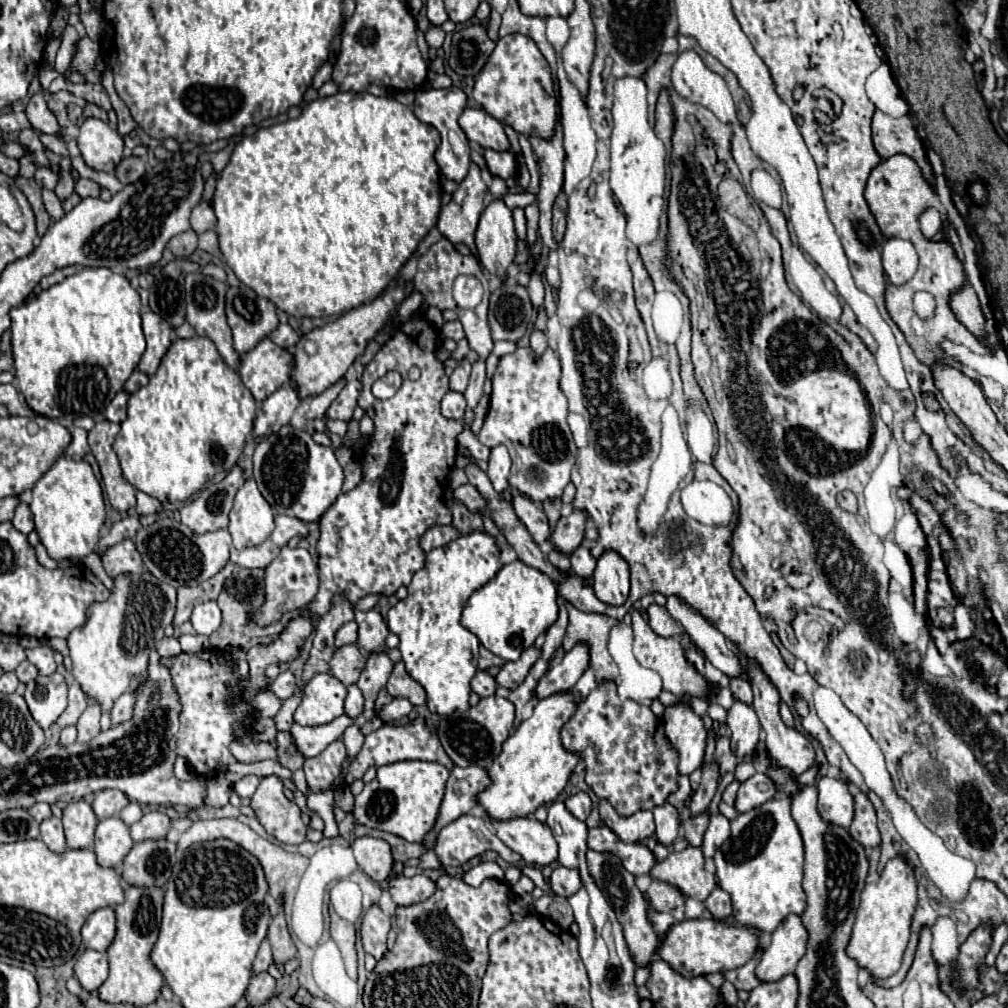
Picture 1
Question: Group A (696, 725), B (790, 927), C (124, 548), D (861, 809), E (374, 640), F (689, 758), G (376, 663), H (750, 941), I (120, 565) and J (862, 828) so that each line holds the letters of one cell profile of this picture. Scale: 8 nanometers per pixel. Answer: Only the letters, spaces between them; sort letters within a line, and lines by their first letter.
A F
B
C I
D J
E
G
H

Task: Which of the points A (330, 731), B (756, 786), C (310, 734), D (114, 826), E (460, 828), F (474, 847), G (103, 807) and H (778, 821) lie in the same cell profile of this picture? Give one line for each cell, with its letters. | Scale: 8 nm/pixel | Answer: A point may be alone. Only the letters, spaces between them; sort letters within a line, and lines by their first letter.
A C
B
D
E F
G
H

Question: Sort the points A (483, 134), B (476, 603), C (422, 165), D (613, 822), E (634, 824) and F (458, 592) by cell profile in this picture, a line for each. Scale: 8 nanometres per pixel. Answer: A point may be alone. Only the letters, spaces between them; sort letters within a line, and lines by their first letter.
A
B
C
D E
F

